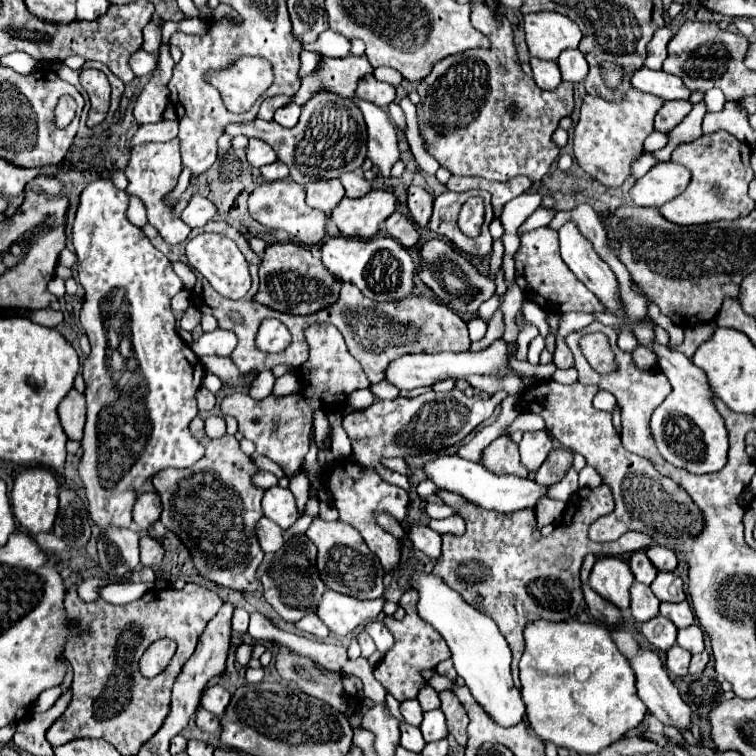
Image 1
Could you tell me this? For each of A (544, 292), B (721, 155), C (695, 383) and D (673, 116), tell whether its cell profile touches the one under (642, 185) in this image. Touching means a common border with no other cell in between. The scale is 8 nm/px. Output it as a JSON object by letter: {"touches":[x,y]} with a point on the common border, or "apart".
{"A":"apart","B":{"touches":[685,188]},"C":"apart","D":"apart"}

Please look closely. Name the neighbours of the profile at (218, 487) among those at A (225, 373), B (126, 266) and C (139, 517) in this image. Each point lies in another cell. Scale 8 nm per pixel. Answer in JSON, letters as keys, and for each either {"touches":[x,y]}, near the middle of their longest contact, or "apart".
{"A":"apart","B":{"touches":[197,460]},"C":{"touches":[160,502]}}

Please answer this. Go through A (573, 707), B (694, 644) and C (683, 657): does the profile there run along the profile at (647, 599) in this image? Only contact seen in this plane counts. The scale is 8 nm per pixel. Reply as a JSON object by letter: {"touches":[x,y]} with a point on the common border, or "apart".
{"A":"apart","B":"apart","C":"apart"}

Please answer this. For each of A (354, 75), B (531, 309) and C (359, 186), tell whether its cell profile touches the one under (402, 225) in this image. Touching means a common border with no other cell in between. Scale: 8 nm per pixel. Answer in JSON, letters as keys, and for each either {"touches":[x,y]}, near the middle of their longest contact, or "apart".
{"A":"apart","B":"apart","C":"apart"}

